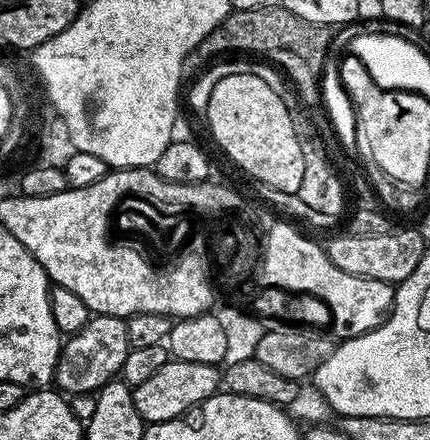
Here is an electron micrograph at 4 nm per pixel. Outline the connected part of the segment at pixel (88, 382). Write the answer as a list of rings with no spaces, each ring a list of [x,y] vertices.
[[[92,315],[85,327],[77,334],[66,337],[65,343],[60,347],[54,387],[60,393],[70,394],[72,397],[94,394],[122,373],[123,363],[131,349],[124,317]]]

